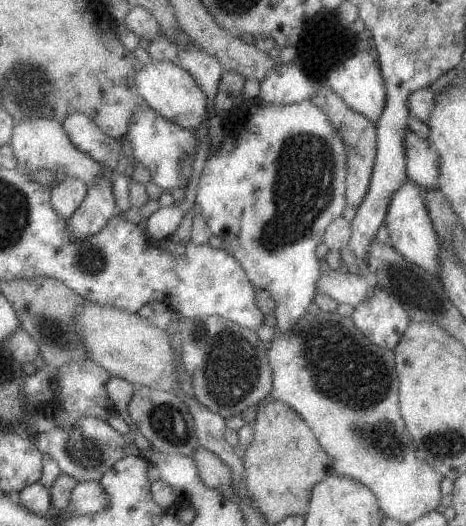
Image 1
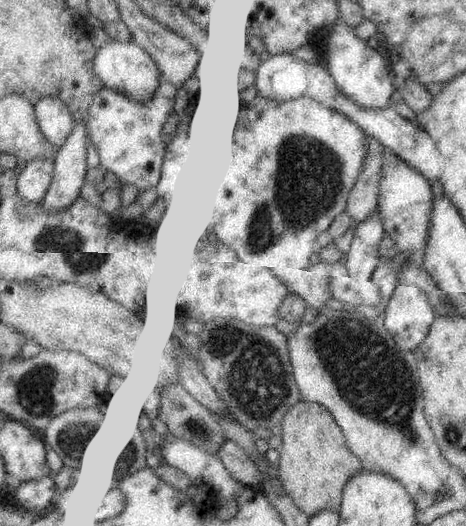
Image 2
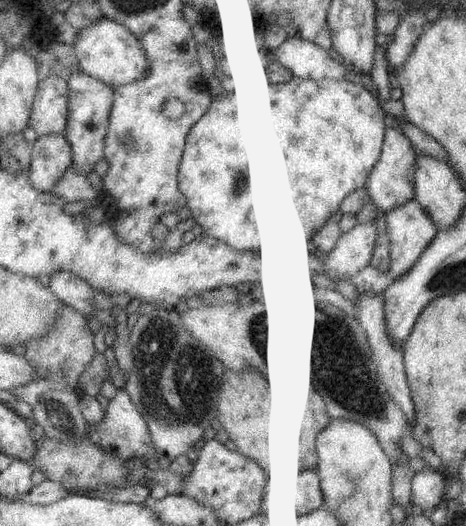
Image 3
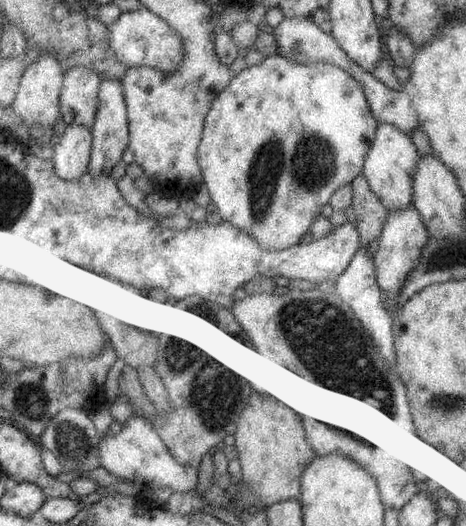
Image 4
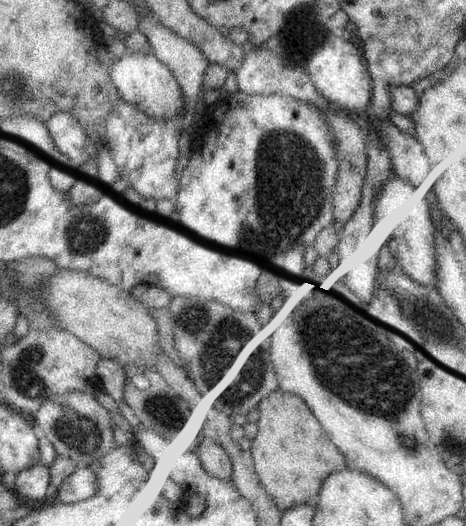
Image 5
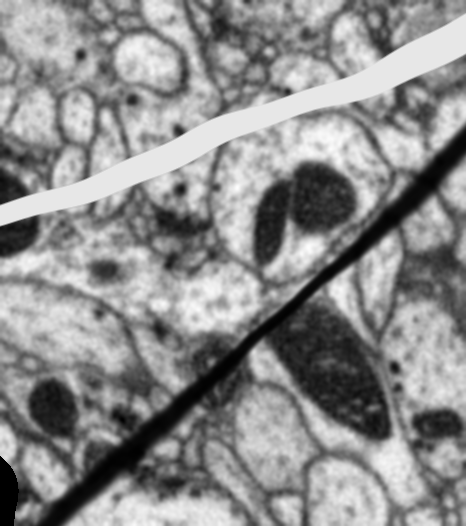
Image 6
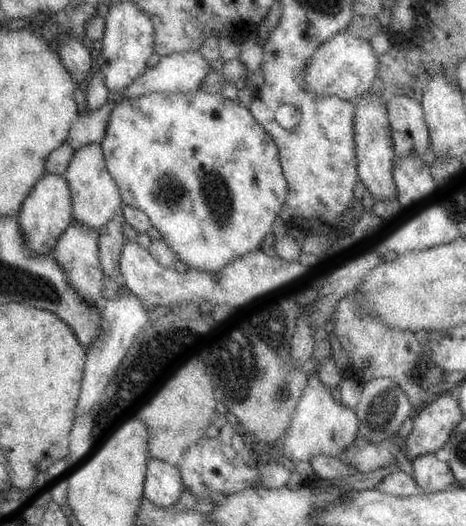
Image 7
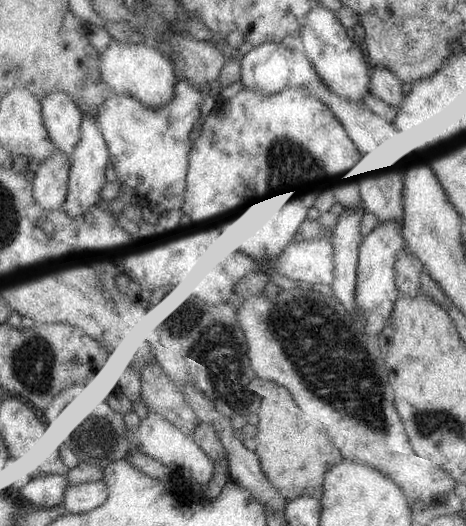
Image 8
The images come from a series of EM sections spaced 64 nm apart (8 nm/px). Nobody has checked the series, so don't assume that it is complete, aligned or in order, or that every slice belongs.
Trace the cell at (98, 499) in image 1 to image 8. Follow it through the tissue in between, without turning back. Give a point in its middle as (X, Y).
(83, 500)

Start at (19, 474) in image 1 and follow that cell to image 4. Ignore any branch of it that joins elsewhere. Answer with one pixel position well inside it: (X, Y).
(21, 458)

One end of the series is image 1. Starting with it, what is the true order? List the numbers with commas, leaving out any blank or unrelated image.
1, 5, 2, 8, 6, 4, 7, 3

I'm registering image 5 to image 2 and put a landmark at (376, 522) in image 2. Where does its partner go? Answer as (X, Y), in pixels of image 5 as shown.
(361, 517)

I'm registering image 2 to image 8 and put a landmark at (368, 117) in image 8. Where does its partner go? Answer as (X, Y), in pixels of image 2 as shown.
(388, 115)

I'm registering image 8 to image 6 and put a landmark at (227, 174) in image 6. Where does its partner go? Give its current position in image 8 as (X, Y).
(201, 158)

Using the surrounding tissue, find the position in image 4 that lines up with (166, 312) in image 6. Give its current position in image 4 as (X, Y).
(157, 274)

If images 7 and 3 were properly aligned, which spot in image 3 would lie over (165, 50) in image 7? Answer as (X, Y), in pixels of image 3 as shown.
(319, 40)

